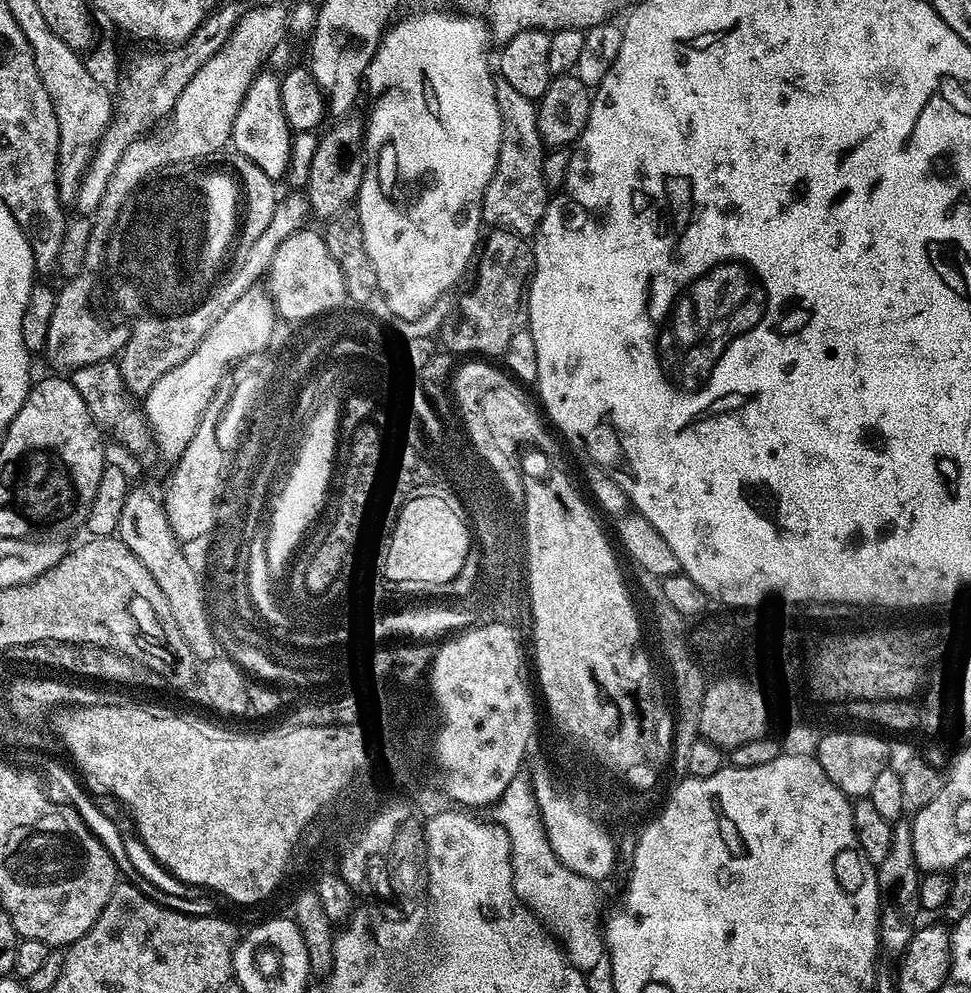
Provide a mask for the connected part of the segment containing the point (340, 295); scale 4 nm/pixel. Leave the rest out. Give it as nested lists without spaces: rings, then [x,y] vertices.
[[[311,226],[299,228],[278,246],[266,273],[267,280],[267,299],[281,321],[311,322],[317,317],[339,309],[339,304],[345,303],[348,295],[342,270],[338,262],[334,262],[330,246],[326,246],[323,235],[319,231],[315,232]]]

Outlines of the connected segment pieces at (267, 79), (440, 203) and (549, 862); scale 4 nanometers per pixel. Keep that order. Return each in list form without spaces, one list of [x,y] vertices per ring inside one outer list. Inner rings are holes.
[[[261,71],[260,75],[254,78],[254,82],[234,118],[230,144],[240,155],[250,162],[254,162],[254,166],[258,166],[258,170],[262,170],[262,174],[266,174],[274,181],[279,181],[288,175],[294,132],[289,128],[286,114],[283,113],[281,77],[268,71]]]
[[[416,12],[413,16],[406,17],[405,20],[397,19],[385,31],[366,73],[367,95],[369,92],[376,101],[373,102],[368,116],[366,115],[364,130],[366,163],[364,177],[360,183],[358,211],[362,238],[366,242],[366,254],[370,254],[370,262],[374,262],[374,274],[378,274],[379,295],[381,297],[384,295],[384,300],[388,303],[388,308],[393,312],[396,320],[418,319],[419,316],[426,314],[438,298],[455,289],[455,284],[463,278],[467,268],[469,271],[482,240],[480,207],[484,201],[484,191],[498,162],[498,156],[492,151],[495,151],[496,146],[502,142],[502,122],[496,115],[496,99],[494,98],[496,80],[492,79],[494,64],[493,61],[492,64],[488,61],[488,44],[490,45],[488,26],[479,16],[456,12]]]
[[[524,778],[512,780],[491,812],[491,819],[506,830],[512,843],[512,881],[517,894],[551,929],[567,952],[571,964],[585,974],[591,973],[598,958],[606,955],[597,885],[566,867],[552,849],[540,816],[540,807],[536,805],[533,785],[529,781],[527,784]]]

